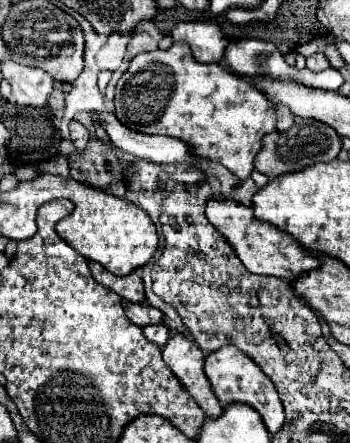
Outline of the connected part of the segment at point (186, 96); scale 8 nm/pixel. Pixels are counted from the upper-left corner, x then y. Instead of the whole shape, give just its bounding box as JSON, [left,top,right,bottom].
[115,42,277,178]

